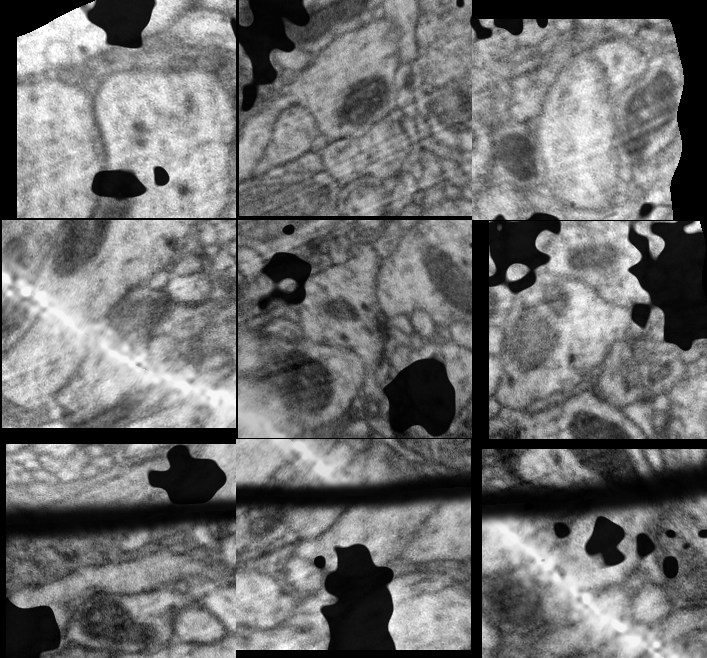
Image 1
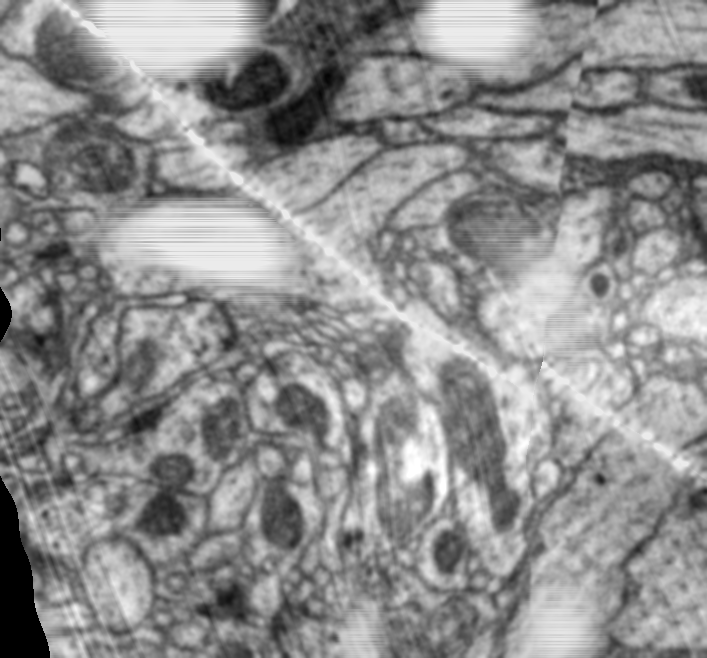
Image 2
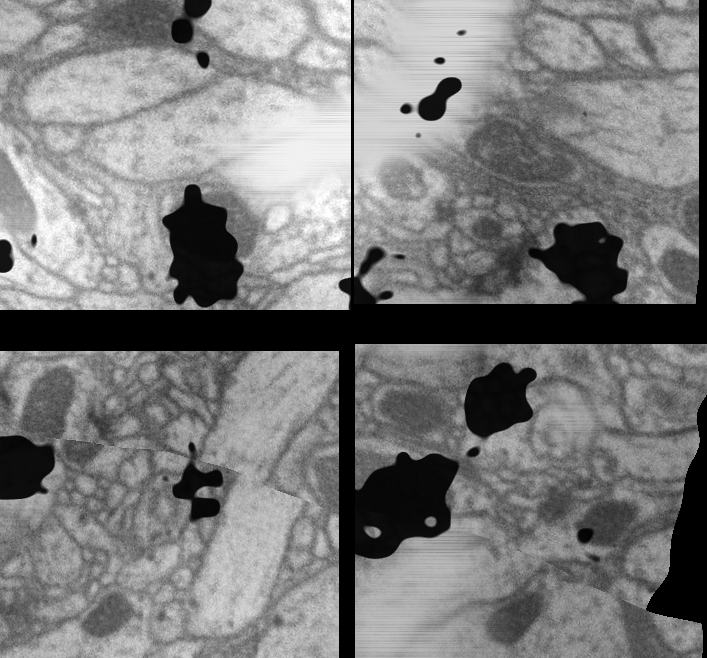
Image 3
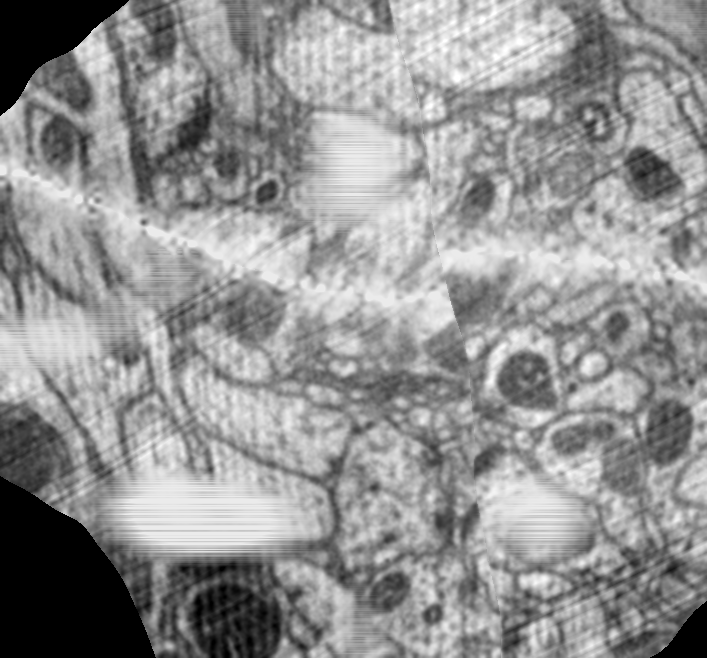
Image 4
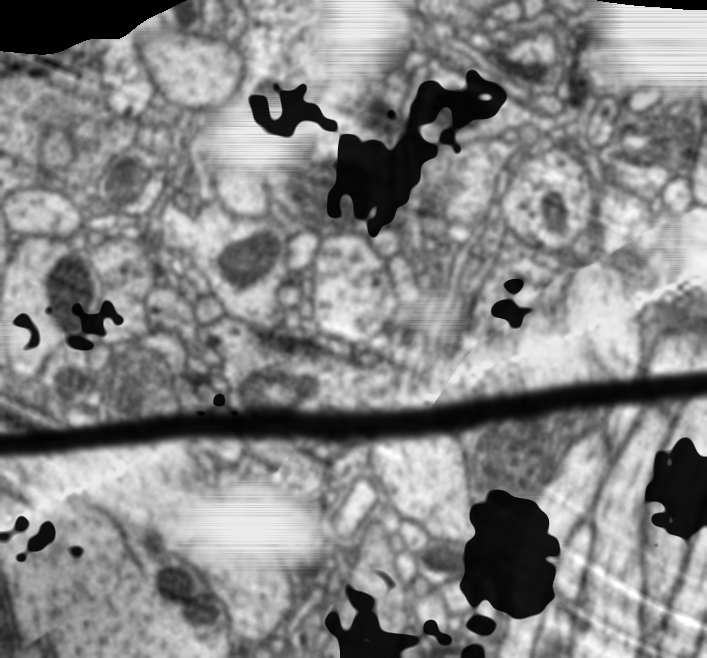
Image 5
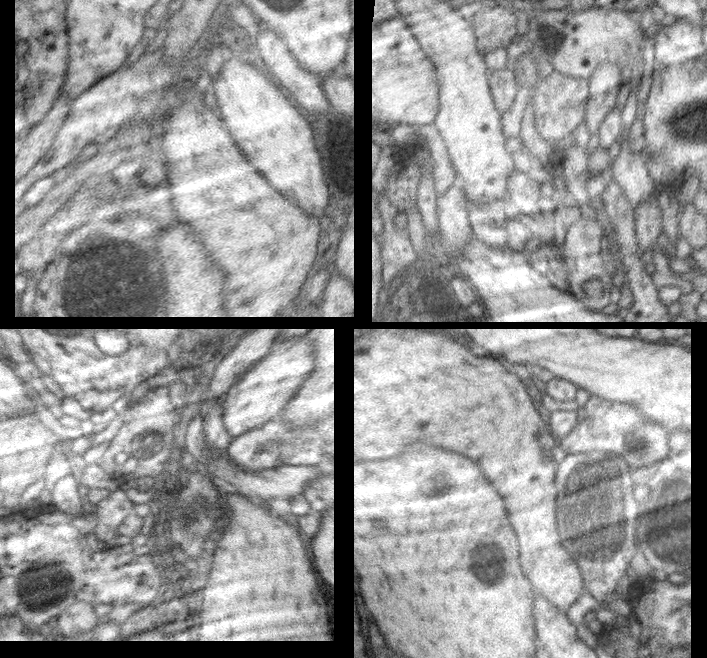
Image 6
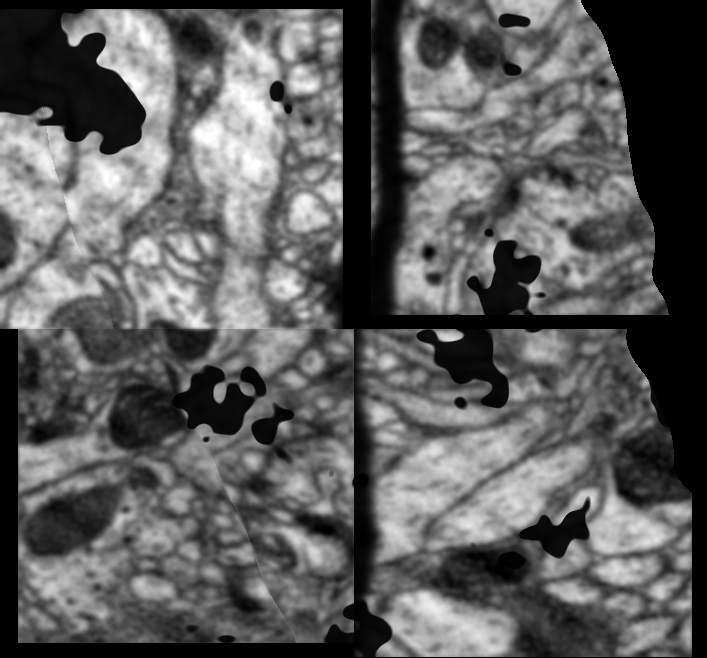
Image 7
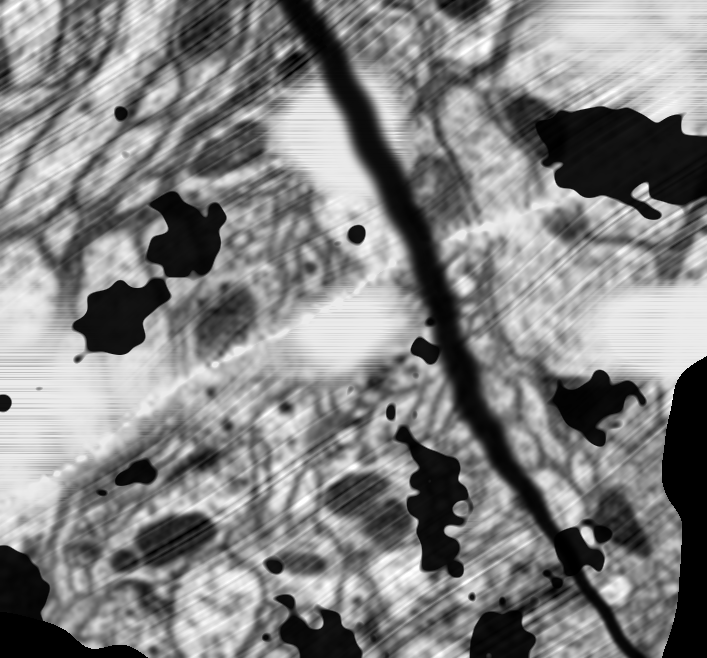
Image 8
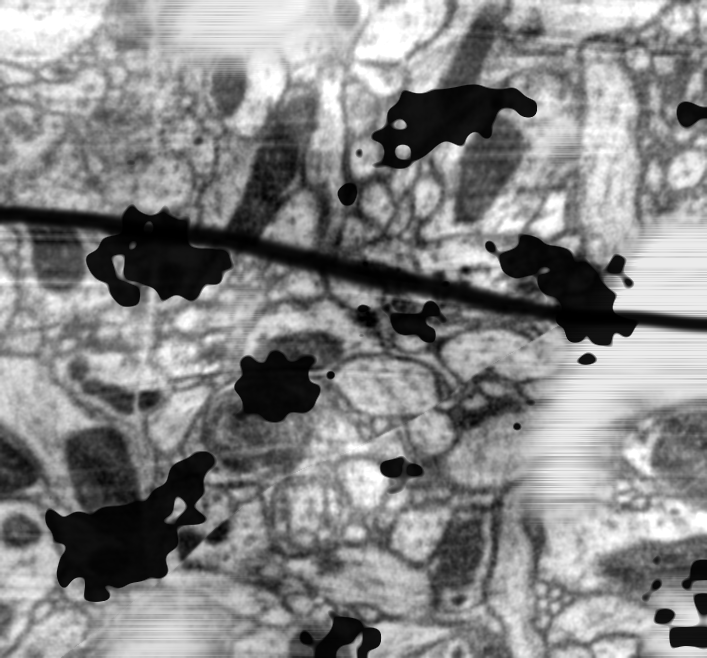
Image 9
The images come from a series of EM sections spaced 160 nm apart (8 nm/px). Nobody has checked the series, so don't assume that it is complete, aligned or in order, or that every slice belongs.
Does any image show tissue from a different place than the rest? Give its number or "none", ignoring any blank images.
9

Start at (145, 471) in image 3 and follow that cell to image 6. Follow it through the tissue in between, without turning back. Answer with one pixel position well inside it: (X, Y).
(632, 173)

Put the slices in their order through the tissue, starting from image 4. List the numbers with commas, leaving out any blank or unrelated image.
4, 2, 5, 1, 8, 3, 6, 7

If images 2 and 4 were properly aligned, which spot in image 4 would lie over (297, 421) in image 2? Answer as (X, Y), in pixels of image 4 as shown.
(545, 376)

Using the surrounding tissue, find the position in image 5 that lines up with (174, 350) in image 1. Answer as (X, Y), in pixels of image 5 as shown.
(271, 463)

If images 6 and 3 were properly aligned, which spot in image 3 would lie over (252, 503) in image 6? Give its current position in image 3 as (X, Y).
(489, 98)

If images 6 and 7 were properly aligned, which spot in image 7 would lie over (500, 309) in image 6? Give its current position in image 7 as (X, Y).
(214, 129)

